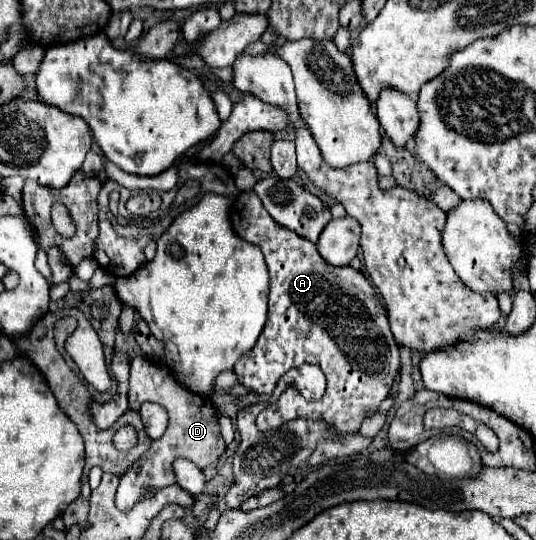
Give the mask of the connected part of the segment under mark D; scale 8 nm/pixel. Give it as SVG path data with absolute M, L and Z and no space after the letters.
M134 357L132 365L130 365L130 391L128 391L128 407L132 411L140 411L142 403L158 403L168 411L168 427L166 433L152 441L150 449L142 455L142 459L134 465L134 469L130 469L128 473L124 473L124 477L120 479L118 485L118 495L116 495L116 507L120 511L128 511L136 505L136 501L142 501L150 491L158 491L162 487L174 485L176 477L174 477L174 461L176 459L188 459L192 461L196 467L204 469L208 465L212 465L226 449L224 439L220 435L218 429L218 411L214 409L212 401L208 397L200 397L188 389L184 389L170 373L168 367L148 359L148 357Z

